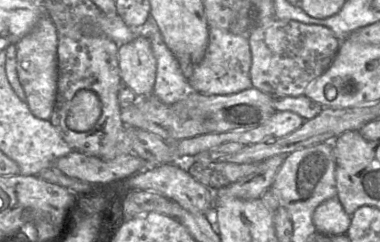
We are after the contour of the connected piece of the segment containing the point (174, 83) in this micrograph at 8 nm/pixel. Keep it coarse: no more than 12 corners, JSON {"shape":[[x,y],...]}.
{"shape":[[151,18],[140,28],[156,60],[153,95],[171,106],[190,91]]}

